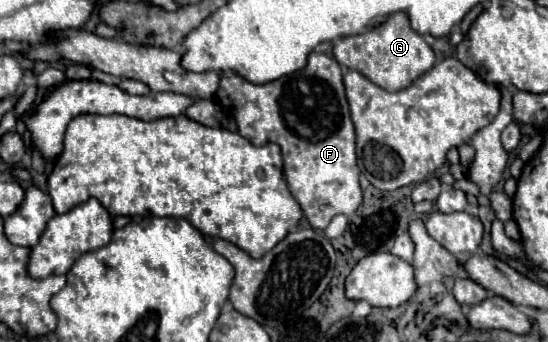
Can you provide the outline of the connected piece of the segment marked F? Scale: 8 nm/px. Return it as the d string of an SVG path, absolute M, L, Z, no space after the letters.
M312 52L308 56L308 64L304 70L294 72L290 76L282 76L268 84L252 84L238 74L224 74L216 94L220 106L224 106L234 116L238 132L244 138L248 138L252 144L274 142L282 148L284 180L288 184L288 190L300 204L304 218L316 230L324 230L336 214L350 216L362 204L362 188L358 184L361 170L358 168L356 144L354 144L356 136L354 136L354 124L350 120L350 108L344 94L342 76L344 72L334 58Z

